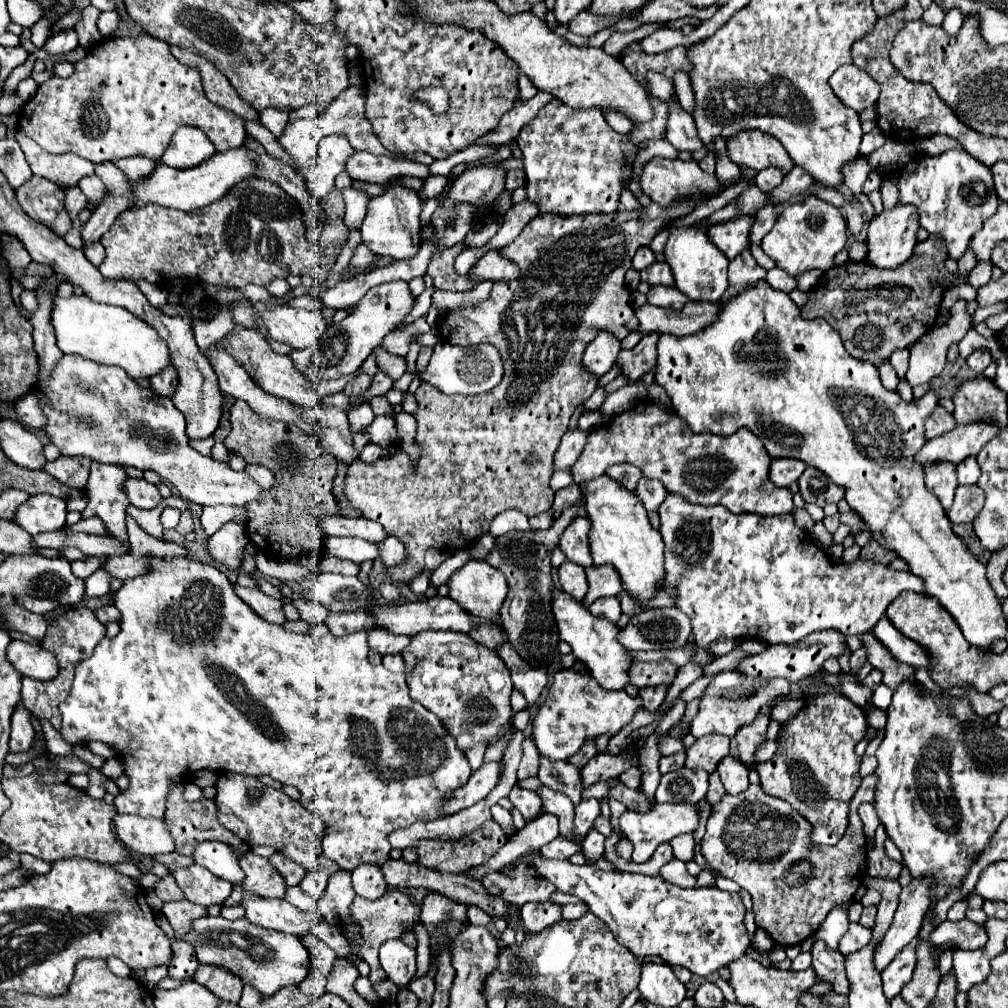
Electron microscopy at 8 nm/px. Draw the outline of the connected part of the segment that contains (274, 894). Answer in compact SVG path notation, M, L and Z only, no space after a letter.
M248 852L240 858L240 868L244 870L244 890L262 898L284 898L284 878L268 864L266 858Z

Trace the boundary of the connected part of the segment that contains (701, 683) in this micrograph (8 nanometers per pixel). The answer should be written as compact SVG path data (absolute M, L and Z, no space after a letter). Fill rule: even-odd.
M713 676L700 677L685 690L683 690L679 697L682 698L686 703L690 702L694 698L700 698L712 680Z

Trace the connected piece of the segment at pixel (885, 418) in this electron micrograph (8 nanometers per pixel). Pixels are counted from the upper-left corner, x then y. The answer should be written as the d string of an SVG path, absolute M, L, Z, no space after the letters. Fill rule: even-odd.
M760 280L760 284L756 284L756 288L752 288L752 292L744 292L744 296L736 296L736 300L720 302L720 316L708 328L702 328L700 332L690 334L690 336L682 336L682 338L660 336L660 340L658 340L656 384L660 384L666 390L666 394L672 400L674 412L680 418L684 418L694 432L710 432L710 434L730 436L738 428L748 428L750 432L754 432L764 442L764 448L772 458L796 458L796 460L806 462L808 466L818 468L826 476L830 476L836 484L840 484L846 490L846 494L844 494L846 502L864 520L872 540L876 540L882 548L896 552L898 558L902 558L908 564L908 572L912 572L914 576L924 580L924 594L930 596L930 598L936 598L942 604L942 608L948 610L954 616L954 620L958 622L964 638L970 644L974 644L980 650L992 650L996 640L1004 640L1006 638L1006 616L1002 614L1002 602L996 598L996 592L992 590L992 586L990 586L990 582L986 578L986 566L982 562L978 562L976 556L972 556L972 552L968 552L968 548L964 548L964 542L960 540L960 536L956 536L952 532L952 522L948 520L944 508L940 506L936 496L932 492L928 492L926 486L924 486L924 470L914 462L916 452L926 442L926 438L924 438L924 420L928 418L928 412L932 412L932 408L936 408L936 404L938 404L938 396L934 394L934 391L929 391L924 398L920 398L918 402L910 402L910 404L904 402L898 392L888 392L880 384L878 370L872 364L856 360L848 352L844 352L844 344L842 344L838 332L824 318L804 320L800 316L800 308L790 300L790 296L770 288L766 280ZM750 362L758 362L758 364L772 362L772 368L748 368Z

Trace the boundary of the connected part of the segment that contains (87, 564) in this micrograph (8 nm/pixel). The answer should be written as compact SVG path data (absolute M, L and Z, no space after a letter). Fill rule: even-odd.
M88 556L86 560L76 560L71 562L72 573L81 579L85 579L92 575L96 570L102 566L105 557Z

